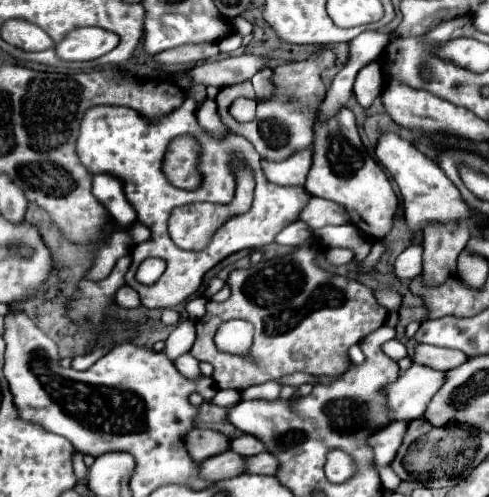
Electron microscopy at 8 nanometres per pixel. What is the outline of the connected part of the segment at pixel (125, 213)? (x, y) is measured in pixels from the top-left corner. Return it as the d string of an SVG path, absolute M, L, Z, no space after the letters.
M95 175L93 177L93 195L109 211L109 217L113 219L113 223L119 225L121 229L129 227L137 219L135 209L127 203L123 185L117 177Z

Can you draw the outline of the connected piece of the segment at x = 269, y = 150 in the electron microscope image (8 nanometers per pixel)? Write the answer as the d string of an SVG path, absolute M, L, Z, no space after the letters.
M315 45L315 51L308 59L299 61L299 63L285 63L274 69L273 75L284 75L284 95L275 95L269 101L261 101L257 105L257 117L249 123L235 121L229 115L229 105L239 97L247 97L247 99L253 97L251 81L223 87L215 99L217 111L223 119L223 123L229 127L229 131L251 141L263 159L285 161L291 155L295 155L297 151L303 151L305 147L309 147L313 141L313 119L315 119L319 103L323 101L323 97L327 93L325 85L321 83L321 73L335 65L335 53L333 53L331 45Z

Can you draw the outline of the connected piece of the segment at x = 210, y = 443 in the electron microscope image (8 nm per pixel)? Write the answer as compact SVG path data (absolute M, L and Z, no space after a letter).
M195 429L189 435L185 435L185 447L193 461L203 461L211 455L217 455L225 449L229 449L229 439L217 431L209 429Z

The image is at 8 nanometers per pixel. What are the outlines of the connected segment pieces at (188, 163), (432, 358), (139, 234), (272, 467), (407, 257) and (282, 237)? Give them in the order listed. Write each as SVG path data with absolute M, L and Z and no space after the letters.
M181 135L169 143L169 151L165 153L163 173L165 177L181 189L195 189L199 185L199 173L197 173L197 161L199 161L199 145L193 137Z
M417 345L411 359L413 359L413 363L425 363L427 367L437 369L437 371L449 371L449 369L455 369L461 363L465 363L467 355L463 355L461 351L455 351L455 349Z
M137 221L137 223L133 223L133 225L129 227L129 233L131 233L131 239L133 239L135 243L141 243L141 241L147 241L147 239L151 237L149 229L147 229L145 225L141 225L139 221Z
M263 451L261 455L253 455L253 457L245 457L245 463L249 463L249 467L245 467L245 473L255 473L255 475L275 475L277 471L277 459Z
M409 245L395 261L397 279L413 279L421 273L421 247Z
M295 221L289 227L285 227L281 233L277 233L275 243L279 245L301 245L305 243L309 237L313 235L313 231L303 223L303 221Z

